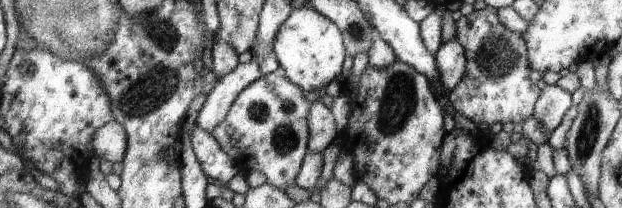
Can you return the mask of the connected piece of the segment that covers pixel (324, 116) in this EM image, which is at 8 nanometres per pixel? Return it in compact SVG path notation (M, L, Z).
M320 100L311 103L309 112L309 153L324 153L336 138L336 119L333 111Z

